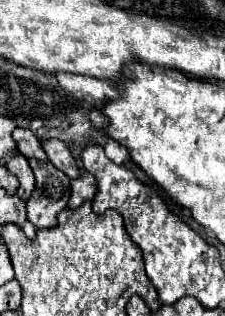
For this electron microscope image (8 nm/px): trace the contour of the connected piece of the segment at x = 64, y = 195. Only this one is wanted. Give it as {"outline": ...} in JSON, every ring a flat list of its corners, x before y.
{"outline":[[29,160,29,164,37,184,27,202,27,220,35,228,53,228,57,224,57,212,67,208,71,180,51,162]]}

